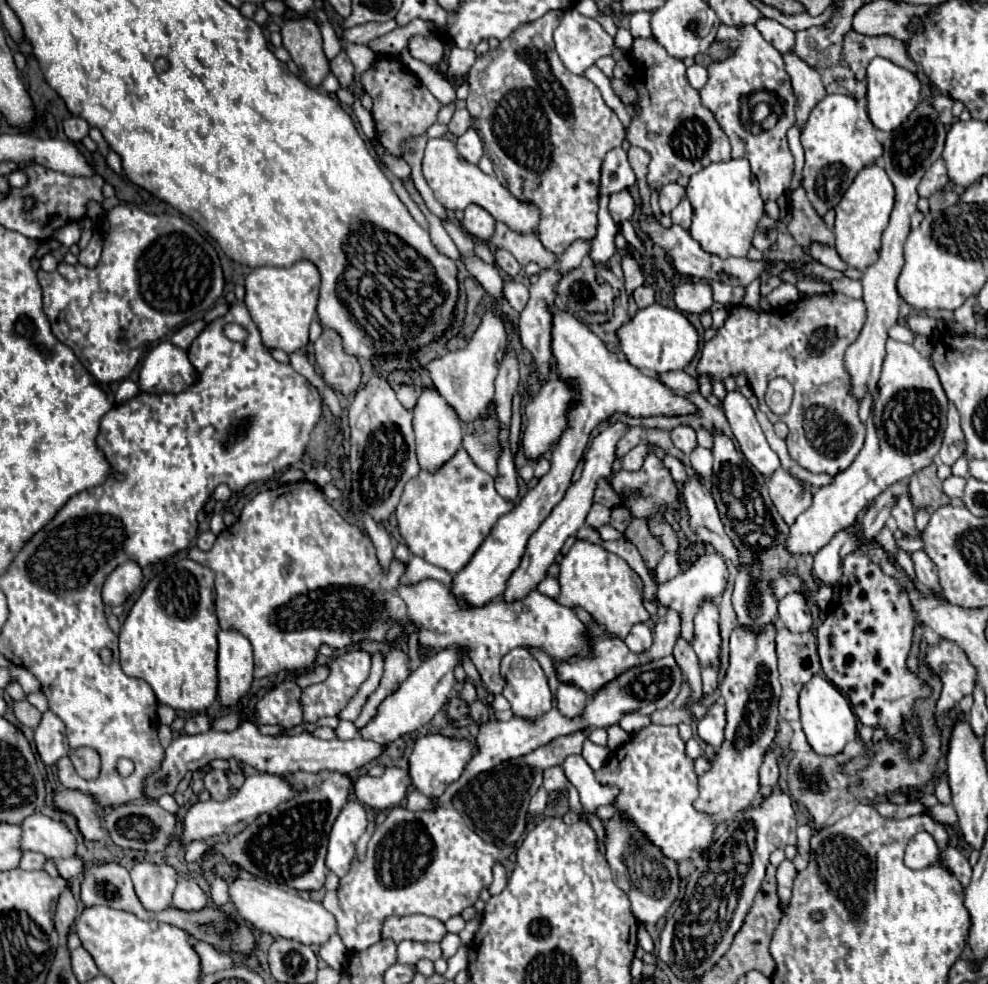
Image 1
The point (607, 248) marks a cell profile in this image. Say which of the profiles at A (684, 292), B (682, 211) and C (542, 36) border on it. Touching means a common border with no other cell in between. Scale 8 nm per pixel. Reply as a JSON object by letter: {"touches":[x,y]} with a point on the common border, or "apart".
{"A":"apart","B":"apart","C":{"touches":[597,218]}}

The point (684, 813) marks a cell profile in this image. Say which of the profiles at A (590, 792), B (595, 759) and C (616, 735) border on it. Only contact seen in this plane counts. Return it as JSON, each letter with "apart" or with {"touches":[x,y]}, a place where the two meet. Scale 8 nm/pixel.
{"A":{"touches":[605,785]},"B":{"touches":[604,763]},"C":{"touches":[622,745]}}

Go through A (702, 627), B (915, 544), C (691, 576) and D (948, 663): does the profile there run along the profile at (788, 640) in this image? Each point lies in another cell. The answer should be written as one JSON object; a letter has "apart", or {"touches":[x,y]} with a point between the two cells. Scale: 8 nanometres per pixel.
{"A":"apart","B":"apart","C":"apart","D":"apart"}

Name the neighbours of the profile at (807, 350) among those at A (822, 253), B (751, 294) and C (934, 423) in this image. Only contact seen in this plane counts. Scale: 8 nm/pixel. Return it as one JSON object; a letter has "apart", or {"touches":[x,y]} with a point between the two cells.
{"A":"apart","B":{"touches":[752,308]},"C":{"touches":[855,456]}}

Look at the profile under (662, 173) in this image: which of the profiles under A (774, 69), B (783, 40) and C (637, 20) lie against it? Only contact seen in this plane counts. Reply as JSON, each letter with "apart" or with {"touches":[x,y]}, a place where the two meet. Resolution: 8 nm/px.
{"A":{"touches":[717,121]},"B":"apart","C":{"touches":[643,37]}}

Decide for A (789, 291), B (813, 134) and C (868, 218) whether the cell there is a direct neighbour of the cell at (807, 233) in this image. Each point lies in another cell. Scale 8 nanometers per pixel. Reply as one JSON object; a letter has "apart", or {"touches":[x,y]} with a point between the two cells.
{"A":"apart","B":{"touches":[810,201]},"C":{"touches":[834,237]}}

